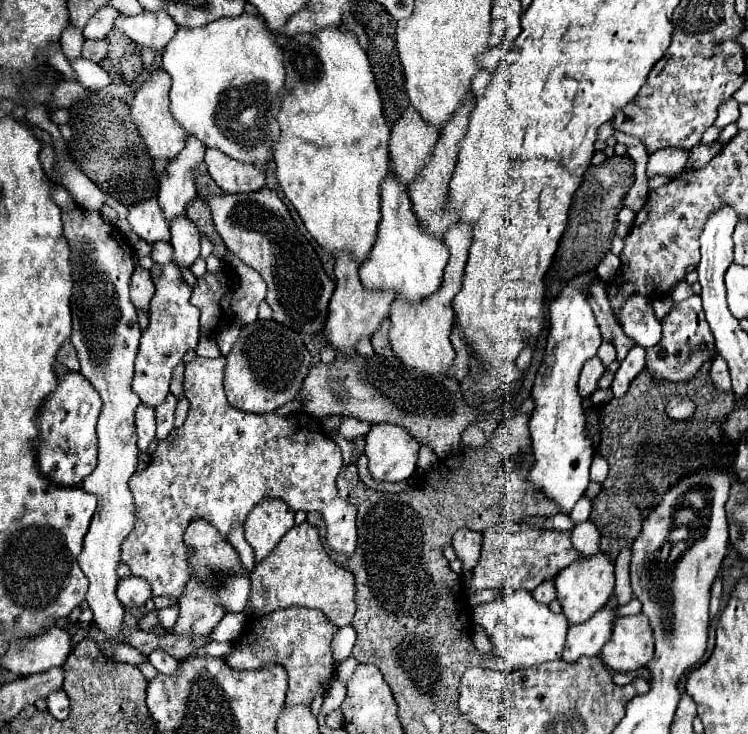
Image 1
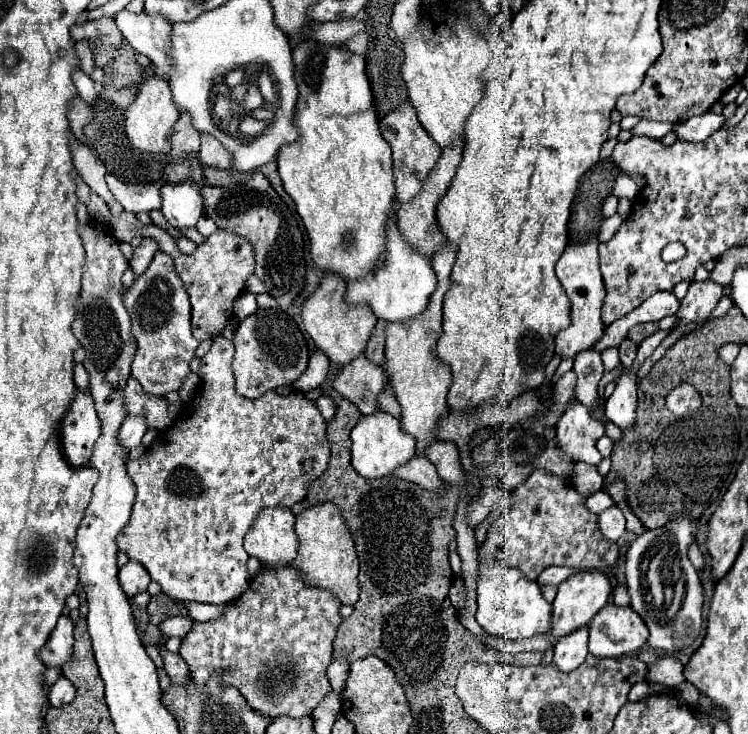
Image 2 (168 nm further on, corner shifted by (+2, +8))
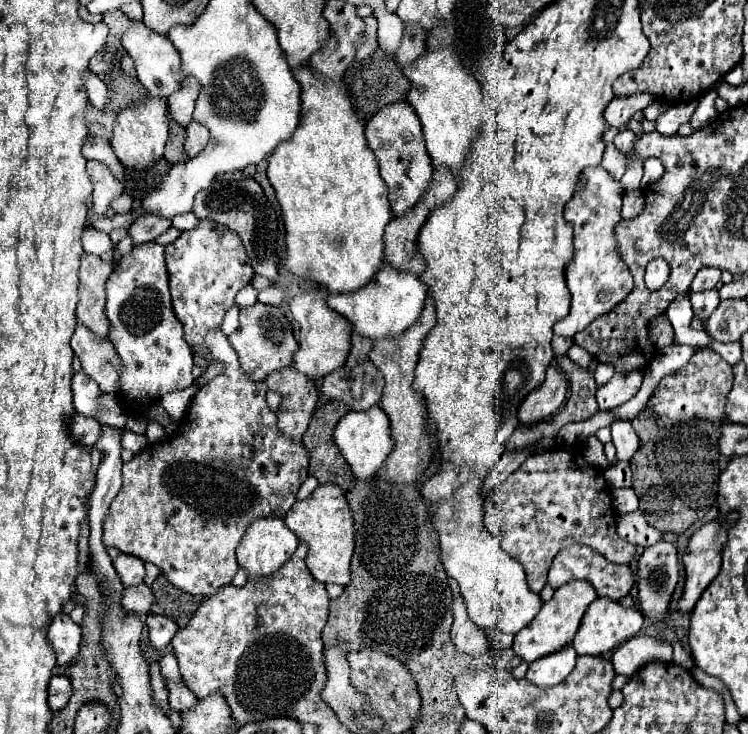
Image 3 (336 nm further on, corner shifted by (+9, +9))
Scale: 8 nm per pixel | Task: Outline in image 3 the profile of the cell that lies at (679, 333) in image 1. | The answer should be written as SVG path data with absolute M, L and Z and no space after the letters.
M701 268L691 284L691 292L703 292L703 290L711 290L717 286L717 282L721 280L721 270L719 268Z

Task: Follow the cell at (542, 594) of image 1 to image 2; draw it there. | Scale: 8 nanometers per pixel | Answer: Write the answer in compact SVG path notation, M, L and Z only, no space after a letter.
M548 567L548 569L544 569L540 573L540 577L536 579L536 583L540 587L544 587L544 585L556 585L558 587L572 573L576 573L576 569L570 569L570 567Z

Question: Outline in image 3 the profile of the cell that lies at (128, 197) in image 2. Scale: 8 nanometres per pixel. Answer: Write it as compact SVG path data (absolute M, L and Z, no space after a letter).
M87 160L87 172L89 172L89 178L95 186L95 190L93 190L93 208L91 208L91 214L87 216L87 224L91 224L93 220L97 220L105 214L105 210L109 208L113 198L123 194L123 186L121 186L121 182L117 182L113 178L111 170L103 162Z

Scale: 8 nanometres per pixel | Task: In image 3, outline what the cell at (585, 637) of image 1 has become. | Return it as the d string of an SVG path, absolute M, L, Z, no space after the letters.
M573 646L563 648L551 656L543 656L539 660L531 662L525 678L541 690L553 688L575 668L575 658L577 658L577 654L575 654Z

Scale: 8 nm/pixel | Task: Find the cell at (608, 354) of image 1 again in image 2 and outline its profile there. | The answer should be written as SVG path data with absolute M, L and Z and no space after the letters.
M608 347L602 351L602 361L604 361L604 367L606 369L614 369L620 365L620 359L618 359L618 347Z

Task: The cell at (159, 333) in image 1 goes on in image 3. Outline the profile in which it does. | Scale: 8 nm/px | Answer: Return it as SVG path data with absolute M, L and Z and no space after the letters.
M145 242L145 244L133 244L133 250L121 258L115 272L109 276L105 284L107 292L107 304L105 312L109 318L109 340L115 346L117 356L123 364L123 374L119 374L119 386L121 392L139 402L157 402L163 394L175 392L181 388L187 388L193 384L191 368L193 368L193 352L183 340L183 328L175 320L173 308L171 308L171 294L169 294L169 278L165 268L165 256L163 246L157 242Z

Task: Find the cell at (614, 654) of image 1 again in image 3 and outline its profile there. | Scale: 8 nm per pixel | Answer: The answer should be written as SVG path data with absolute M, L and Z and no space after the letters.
M599 596L589 604L589 608L581 620L581 626L577 630L577 636L573 640L573 648L579 656L581 654L601 656L605 652L615 650L617 646L631 640L633 636L637 636L641 630L641 624L643 624L643 614L637 608L623 608L619 602Z

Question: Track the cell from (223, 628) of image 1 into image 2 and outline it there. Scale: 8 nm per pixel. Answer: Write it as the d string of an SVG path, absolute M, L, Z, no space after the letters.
M184 603L184 607L196 623L216 621L224 615L224 609L226 609L226 605L204 605L204 603Z

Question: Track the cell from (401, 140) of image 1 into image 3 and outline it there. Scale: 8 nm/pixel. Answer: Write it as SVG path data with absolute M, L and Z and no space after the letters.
M401 100L381 108L365 126L367 146L373 150L379 162L379 174L389 188L389 202L395 216L403 216L411 210L419 198L427 192L433 176L433 166L425 150L421 122L409 102Z

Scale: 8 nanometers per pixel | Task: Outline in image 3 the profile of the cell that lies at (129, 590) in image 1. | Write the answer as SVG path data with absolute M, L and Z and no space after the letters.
M119 554L115 560L113 560L113 566L121 578L121 582L129 588L129 586L137 586L143 582L143 576L145 576L145 566L143 566L143 560L137 558L137 556L131 556L131 554Z

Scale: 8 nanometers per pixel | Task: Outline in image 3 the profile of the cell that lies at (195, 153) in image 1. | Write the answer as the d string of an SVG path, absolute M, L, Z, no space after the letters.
M187 76L183 80L183 88L179 88L179 92L175 92L167 98L167 104L171 108L171 116L177 124L187 126L191 122L191 114L193 114L195 100L197 100L199 92L201 92L199 80L195 76Z

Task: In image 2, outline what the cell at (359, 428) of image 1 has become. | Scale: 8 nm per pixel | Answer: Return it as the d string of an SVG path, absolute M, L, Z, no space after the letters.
M358 355L334 381L334 389L348 401L352 401L362 415L372 415L378 411L376 397L386 387L386 373L380 365Z

